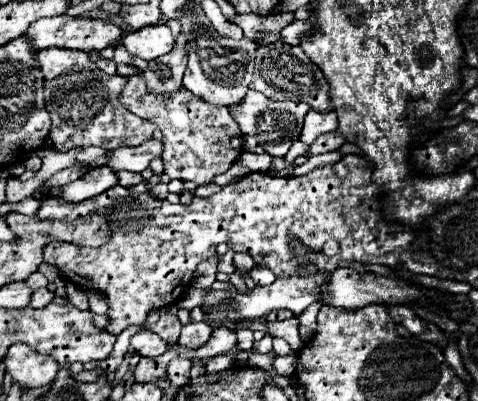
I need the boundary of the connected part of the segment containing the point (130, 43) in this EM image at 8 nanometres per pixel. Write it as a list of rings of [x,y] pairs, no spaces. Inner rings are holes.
[[[158,23],[158,25],[148,25],[140,31],[126,33],[122,43],[128,49],[128,53],[132,53],[134,57],[140,57],[144,61],[154,61],[172,51],[174,35],[168,25]]]

